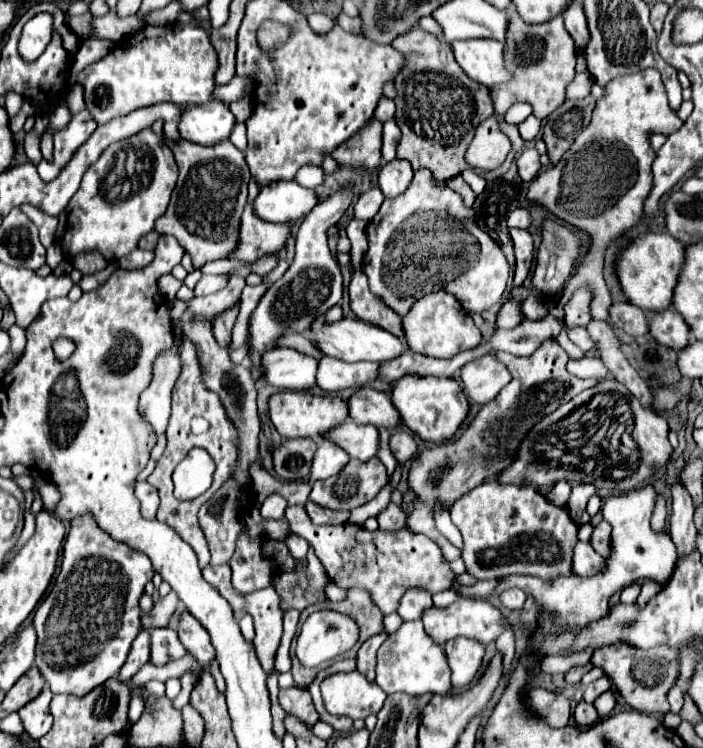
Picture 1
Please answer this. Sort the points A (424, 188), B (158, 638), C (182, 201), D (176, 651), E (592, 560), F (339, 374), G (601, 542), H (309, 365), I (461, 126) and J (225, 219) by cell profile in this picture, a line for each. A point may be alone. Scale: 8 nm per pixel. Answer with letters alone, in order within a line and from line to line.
A
B D
C J
E
F
G
H
I

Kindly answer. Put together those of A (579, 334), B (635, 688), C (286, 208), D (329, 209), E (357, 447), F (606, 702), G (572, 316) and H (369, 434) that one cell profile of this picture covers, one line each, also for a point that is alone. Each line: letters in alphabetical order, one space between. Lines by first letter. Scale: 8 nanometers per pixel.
A
B
C
D
E H
F
G

